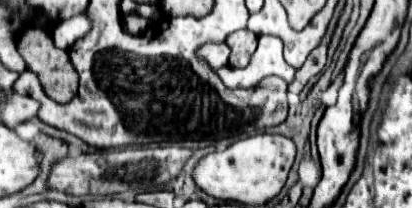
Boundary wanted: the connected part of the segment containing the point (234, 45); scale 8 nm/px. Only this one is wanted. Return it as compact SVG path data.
M237 30L225 40L225 44L231 48L229 66L245 68L251 60L253 50L257 48L257 36L251 30Z

